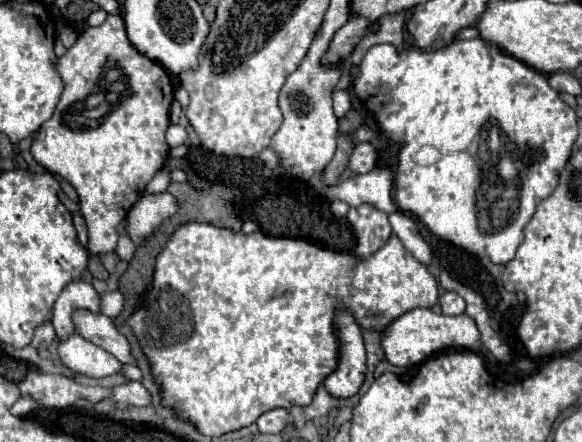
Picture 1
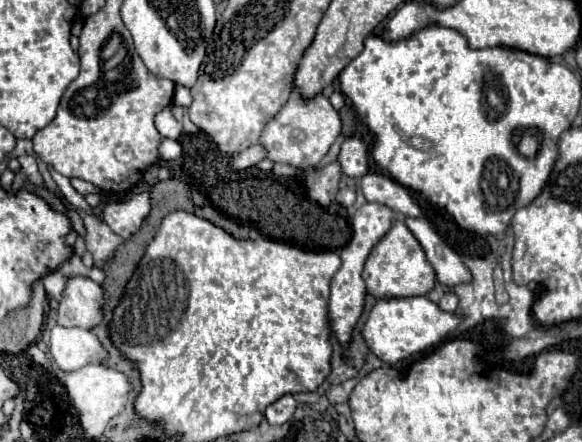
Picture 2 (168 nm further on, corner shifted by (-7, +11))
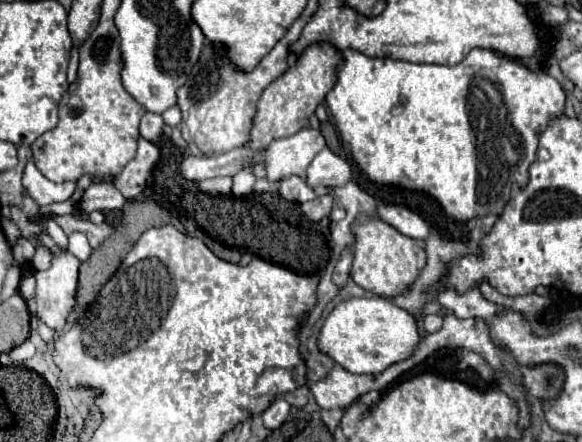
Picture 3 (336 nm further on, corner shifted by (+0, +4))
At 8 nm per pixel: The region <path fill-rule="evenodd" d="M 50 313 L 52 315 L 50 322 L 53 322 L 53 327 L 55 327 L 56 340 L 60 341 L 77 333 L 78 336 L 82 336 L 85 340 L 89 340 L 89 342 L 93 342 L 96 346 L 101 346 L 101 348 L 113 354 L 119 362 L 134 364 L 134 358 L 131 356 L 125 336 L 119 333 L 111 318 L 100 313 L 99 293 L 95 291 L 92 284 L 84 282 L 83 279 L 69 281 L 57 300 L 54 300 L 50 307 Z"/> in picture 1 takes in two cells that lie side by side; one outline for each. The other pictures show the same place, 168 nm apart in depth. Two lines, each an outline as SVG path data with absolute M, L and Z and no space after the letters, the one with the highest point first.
M83 279L69 281L61 294L54 300L50 307L56 340L63 340L71 334L76 334L72 315L76 308L85 308L91 312L100 313L99 293L95 291L92 284L84 282Z
M76 308L72 315L75 332L85 340L113 354L123 364L134 364L128 341L119 333L114 321L98 312L85 308Z

